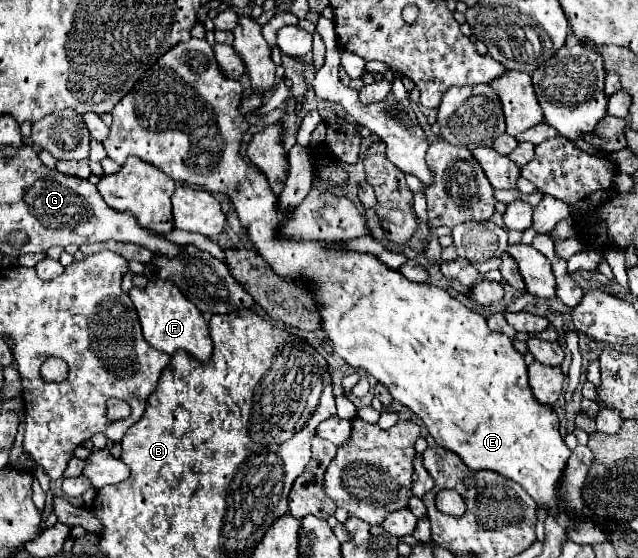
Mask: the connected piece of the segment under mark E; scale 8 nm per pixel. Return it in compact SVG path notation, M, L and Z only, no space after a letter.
M191 38L189 42L179 42L175 44L171 50L167 50L133 86L133 90L129 94L125 94L121 98L121 102L115 104L115 108L111 110L111 116L113 116L113 124L111 124L111 130L109 130L109 136L103 140L103 146L107 150L107 156L111 160L115 160L117 164L125 164L125 160L129 156L137 156L145 162L149 162L151 166L159 168L161 172L165 172L169 178L177 180L177 182L185 182L187 186L197 186L197 188L203 188L207 192L221 192L225 196L231 198L233 206L235 206L235 212L239 216L239 222L241 226L247 230L247 236L249 236L249 242L251 246L257 250L257 254L273 268L273 272L277 272L277 276L281 278L301 278L301 280L307 280L309 286L311 286L311 294L319 306L319 314L321 314L321 328L325 330L325 334L329 336L335 352L351 366L351 368L357 368L357 370L363 370L367 372L369 376L373 376L377 382L381 382L389 392L391 396L407 406L411 412L415 412L421 422L427 426L429 434L435 438L435 442L455 454L461 456L461 460L471 468L471 470L493 470L505 478L511 478L513 482L521 484L529 496L543 506L543 510L547 512L557 512L557 506L555 506L555 486L559 484L561 480L561 470L565 468L565 460L569 458L569 448L565 446L561 434L559 434L559 418L557 414L553 412L553 408L545 408L545 404L537 404L537 400L533 400L533 392L529 392L529 382L527 382L527 366L523 362L523 354L519 354L515 348L513 348L513 342L505 336L505 334L499 334L499 332L493 332L489 330L487 326L487 320L483 314L479 312L473 312L469 310L465 304L461 304L457 298L449 296L449 292L445 288L437 288L437 286L431 286L431 284L417 284L417 282L409 282L401 272L397 270L391 270L387 268L377 256L373 254L363 254L363 252L351 252L351 250L345 250L341 242L321 242L321 240L291 240L291 238L281 238L277 236L279 234L279 226L281 222L291 214L289 210L281 210L277 204L279 204L279 198L273 194L269 182L267 182L267 176L263 172L259 172L253 164L247 164L245 158L241 156L241 140L243 140L243 134L249 130L249 120L239 112L239 104L241 104L241 98L243 98L243 88L241 88L241 82L239 80L233 80L233 78L227 78L221 74L219 70L219 64L215 60L215 54L213 54L213 48L209 46L207 40L197 40L197 38Z

